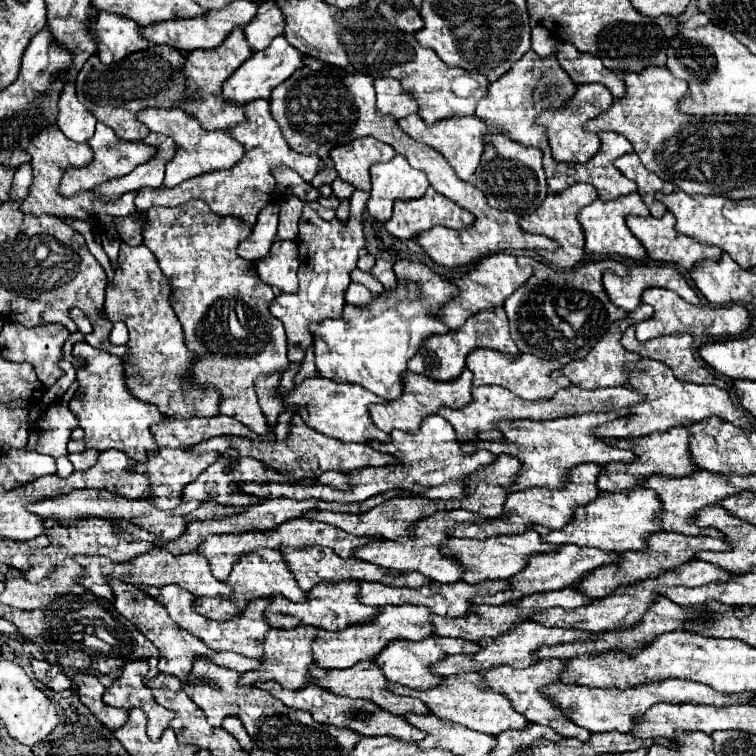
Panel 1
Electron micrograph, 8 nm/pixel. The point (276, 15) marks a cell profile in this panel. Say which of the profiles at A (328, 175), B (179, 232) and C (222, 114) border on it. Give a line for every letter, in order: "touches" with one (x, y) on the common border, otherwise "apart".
A: apart
B: apart
C: touches (247, 40)

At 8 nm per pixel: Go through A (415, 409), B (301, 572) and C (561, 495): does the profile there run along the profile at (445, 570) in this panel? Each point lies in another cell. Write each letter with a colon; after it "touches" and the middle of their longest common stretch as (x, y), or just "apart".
A: apart
B: touches (396, 570)
C: touches (468, 523)

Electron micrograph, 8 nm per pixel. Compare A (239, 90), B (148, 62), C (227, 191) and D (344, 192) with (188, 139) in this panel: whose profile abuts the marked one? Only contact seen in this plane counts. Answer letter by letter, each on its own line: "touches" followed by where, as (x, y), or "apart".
A: apart
B: touches (149, 108)
C: touches (220, 169)
D: apart

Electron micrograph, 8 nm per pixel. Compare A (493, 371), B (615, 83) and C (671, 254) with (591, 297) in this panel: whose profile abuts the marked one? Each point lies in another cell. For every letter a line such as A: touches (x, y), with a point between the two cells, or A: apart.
A: touches (542, 357)
B: apart
C: apart

